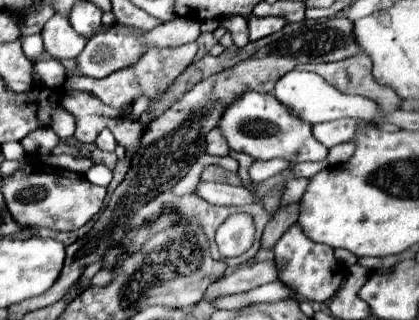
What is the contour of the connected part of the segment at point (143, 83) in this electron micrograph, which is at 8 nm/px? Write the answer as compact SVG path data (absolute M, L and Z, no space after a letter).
M196 41L190 42L174 47L157 48L157 46L151 46L145 50L145 54L141 56L141 60L135 64L135 68L129 66L129 70L117 70L115 74L102 79L94 79L89 77L77 76L77 78L69 78L63 88L67 90L81 90L85 92L93 92L97 94L99 99L109 106L115 106L115 108L125 108L125 106L131 106L139 96L147 94L151 96L151 100L159 98L169 85L175 80L175 78L191 64L198 51L198 45Z

